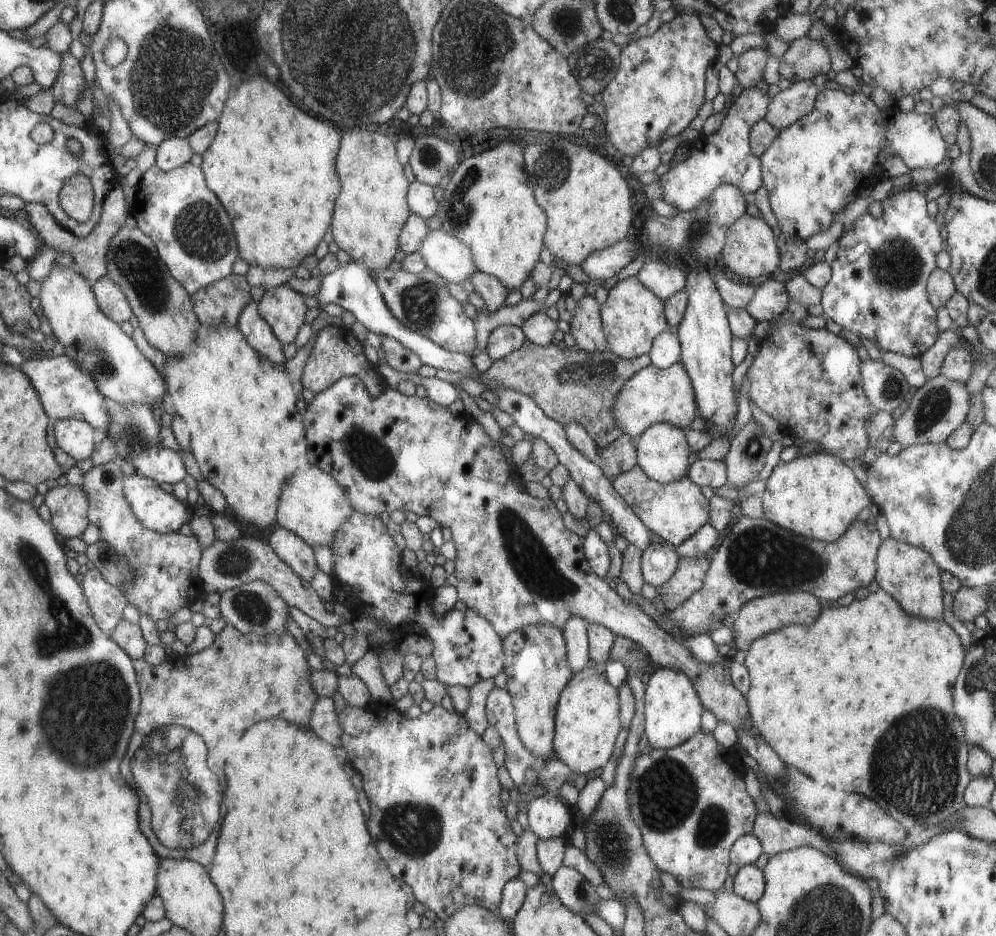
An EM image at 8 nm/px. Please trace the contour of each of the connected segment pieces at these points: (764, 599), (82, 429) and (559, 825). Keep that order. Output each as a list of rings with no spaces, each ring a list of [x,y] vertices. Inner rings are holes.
[[[803,591],[779,592],[755,597],[745,602],[741,609],[737,610],[730,621],[733,640],[731,646],[733,651],[745,652],[750,644],[762,637],[764,634],[781,629],[787,625],[811,626],[819,614],[819,600],[814,594]]]
[[[79,419],[58,420],[53,426],[56,446],[75,460],[91,458],[97,442],[107,436],[101,429]]]
[[[554,793],[539,796],[527,803],[525,812],[529,829],[538,839],[565,838],[570,827],[569,805]]]

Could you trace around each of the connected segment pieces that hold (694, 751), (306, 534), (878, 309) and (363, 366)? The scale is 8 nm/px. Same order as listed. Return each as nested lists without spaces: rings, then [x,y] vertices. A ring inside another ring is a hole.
[[[697,729],[681,745],[670,749],[652,749],[634,760],[630,772],[627,800],[631,818],[642,831],[643,846],[661,872],[671,874],[683,888],[702,888],[717,891],[727,878],[730,849],[739,837],[751,833],[755,806],[743,786],[743,766],[737,766],[731,748],[719,746],[713,736]]]
[[[310,465],[307,470],[297,471],[290,481],[283,485],[281,497],[278,500],[276,525],[287,529],[303,542],[312,546],[330,546],[331,539],[347,517],[353,513],[353,507],[347,498],[346,491],[339,486],[338,481],[319,467]]]
[[[910,185],[899,190],[893,190],[883,200],[880,201],[882,212],[880,216],[873,217],[868,211],[865,211],[859,219],[851,225],[848,231],[842,234],[838,249],[835,253],[835,258],[828,265],[830,266],[829,280],[820,288],[821,298],[820,304],[823,311],[823,316],[830,318],[835,324],[839,324],[842,329],[849,330],[856,335],[863,336],[871,342],[875,341],[881,350],[887,352],[895,352],[907,357],[918,357],[922,352],[925,352],[936,336],[939,336],[939,310],[933,308],[928,298],[927,281],[930,274],[934,273],[935,256],[941,250],[941,236],[937,230],[937,224],[927,216],[925,212],[925,185]]]
[[[341,330],[341,334],[323,334],[318,332],[315,337],[314,345],[302,369],[300,379],[302,386],[312,390],[313,394],[321,393],[322,390],[325,390],[329,385],[333,385],[338,378],[346,376],[356,376],[360,378],[371,395],[378,395],[383,389],[387,388],[385,381],[383,381],[383,386],[381,386],[381,380],[379,380],[379,376],[375,374],[375,368],[369,366],[369,362],[365,360],[365,356],[363,356],[363,352],[361,352],[361,346],[357,344],[357,340],[353,338],[351,332],[343,332],[343,330]]]

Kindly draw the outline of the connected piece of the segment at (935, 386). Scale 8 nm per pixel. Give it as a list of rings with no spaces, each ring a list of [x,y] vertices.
[[[941,373],[926,379],[923,385],[912,393],[907,410],[895,416],[892,425],[894,440],[903,448],[909,445],[945,442],[946,438],[963,424],[969,408],[968,396],[963,381],[953,381]]]

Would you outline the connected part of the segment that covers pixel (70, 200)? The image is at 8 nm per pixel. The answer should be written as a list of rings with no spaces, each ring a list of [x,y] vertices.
[[[79,173],[65,181],[60,192],[60,201],[71,218],[84,223],[93,214],[95,196],[91,179]]]

